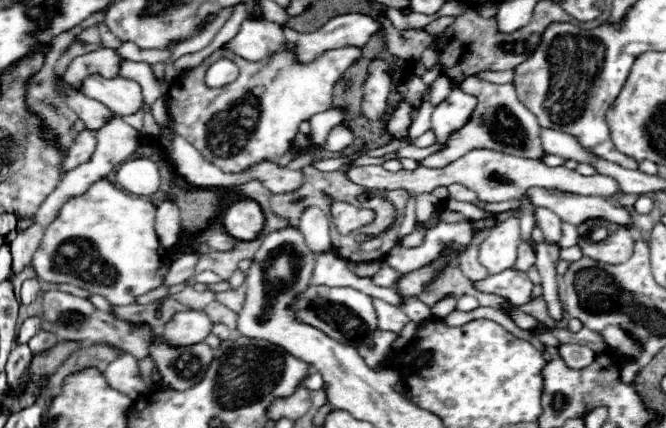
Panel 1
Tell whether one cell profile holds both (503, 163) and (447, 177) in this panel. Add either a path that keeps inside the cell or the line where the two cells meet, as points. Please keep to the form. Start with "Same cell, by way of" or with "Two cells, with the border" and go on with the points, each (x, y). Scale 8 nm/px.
Same cell, by way of (475, 171)

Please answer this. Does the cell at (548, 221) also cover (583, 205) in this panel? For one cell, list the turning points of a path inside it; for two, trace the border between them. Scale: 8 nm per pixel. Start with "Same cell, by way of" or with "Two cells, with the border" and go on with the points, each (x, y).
Two cells, with the border (534, 205), (548, 208), (549, 211), (552, 211), (554, 212), (554, 214), (557, 214), (558, 218), (560, 218), (560, 220), (562, 220), (563, 223)

